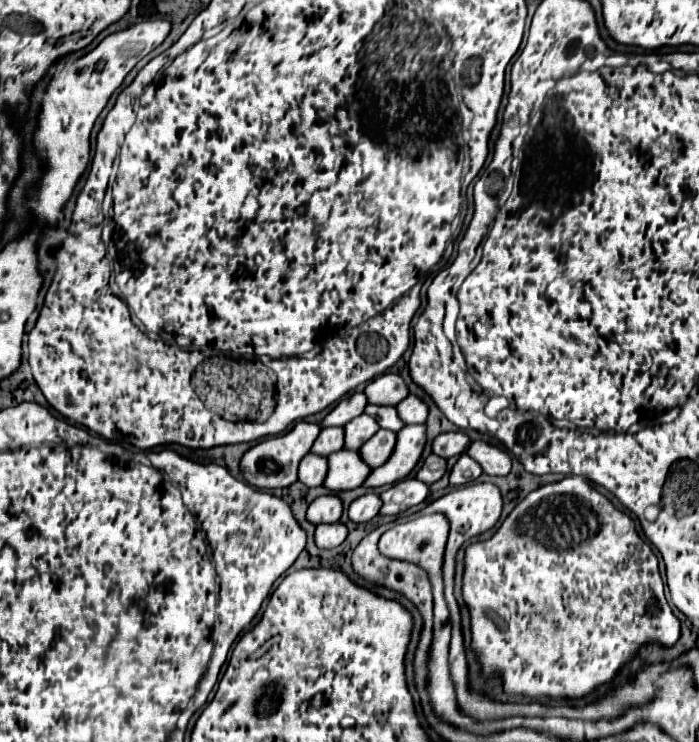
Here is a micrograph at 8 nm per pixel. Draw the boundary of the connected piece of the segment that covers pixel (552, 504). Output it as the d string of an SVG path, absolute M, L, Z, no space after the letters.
M568 476L560 482L544 484L530 492L514 510L504 518L500 528L488 538L480 542L468 544L464 552L464 574L462 574L462 598L470 612L472 622L472 648L482 668L482 678L492 680L494 676L502 678L504 692L510 696L522 694L528 698L584 698L594 692L602 684L610 684L616 680L622 666L636 660L640 650L648 644L658 642L664 648L672 648L680 640L680 620L672 614L664 598L664 586L658 570L658 558L650 550L650 546L638 536L634 520L622 510L614 508L608 498L596 492L584 478Z

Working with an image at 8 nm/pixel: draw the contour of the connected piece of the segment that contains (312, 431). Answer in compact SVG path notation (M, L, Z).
M300 422L290 432L280 434L280 436L272 436L268 440L252 446L248 452L244 452L244 456L240 460L240 472L242 472L244 480L256 488L286 488L286 486L294 484L298 464L310 452L318 434L320 434L318 424Z

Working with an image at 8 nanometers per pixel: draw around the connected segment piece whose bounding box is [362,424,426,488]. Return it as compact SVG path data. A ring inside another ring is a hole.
M424 424L404 426L398 432L392 456L386 460L386 464L374 468L362 486L376 488L376 486L394 484L394 482L406 478L412 472L412 468L416 466L416 462L420 460L424 442L426 442L426 426Z

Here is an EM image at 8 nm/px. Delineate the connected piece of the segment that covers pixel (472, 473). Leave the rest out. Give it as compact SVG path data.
M462 454L458 458L458 462L452 466L450 470L450 486L462 486L462 484L470 484L474 482L478 476L482 474L482 468L472 460L468 458L466 454Z

